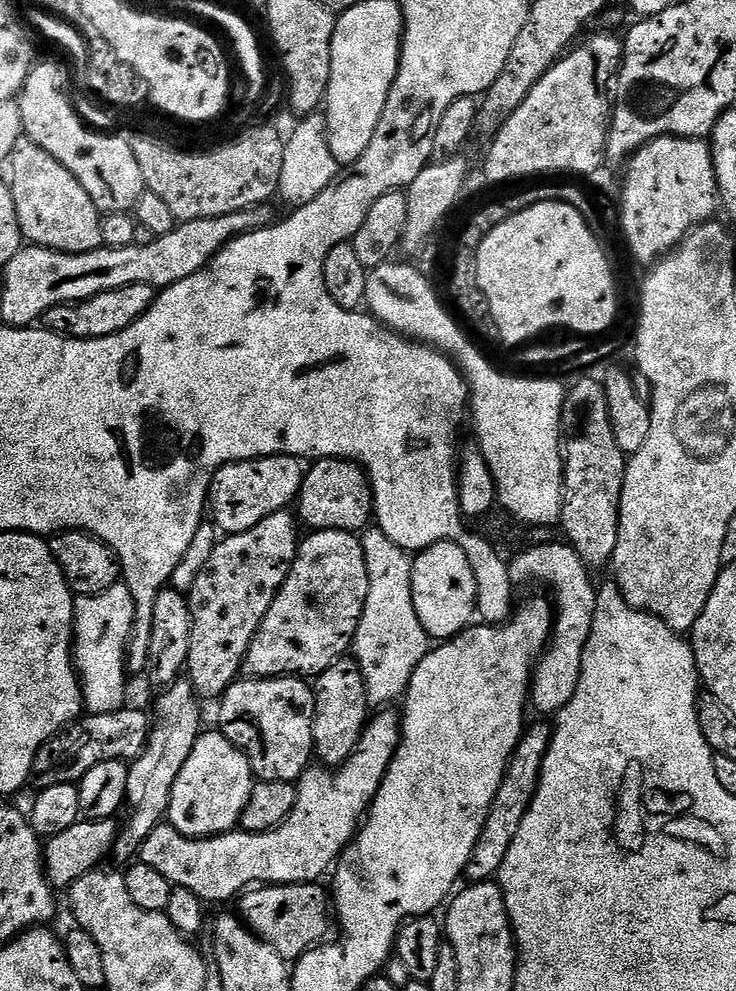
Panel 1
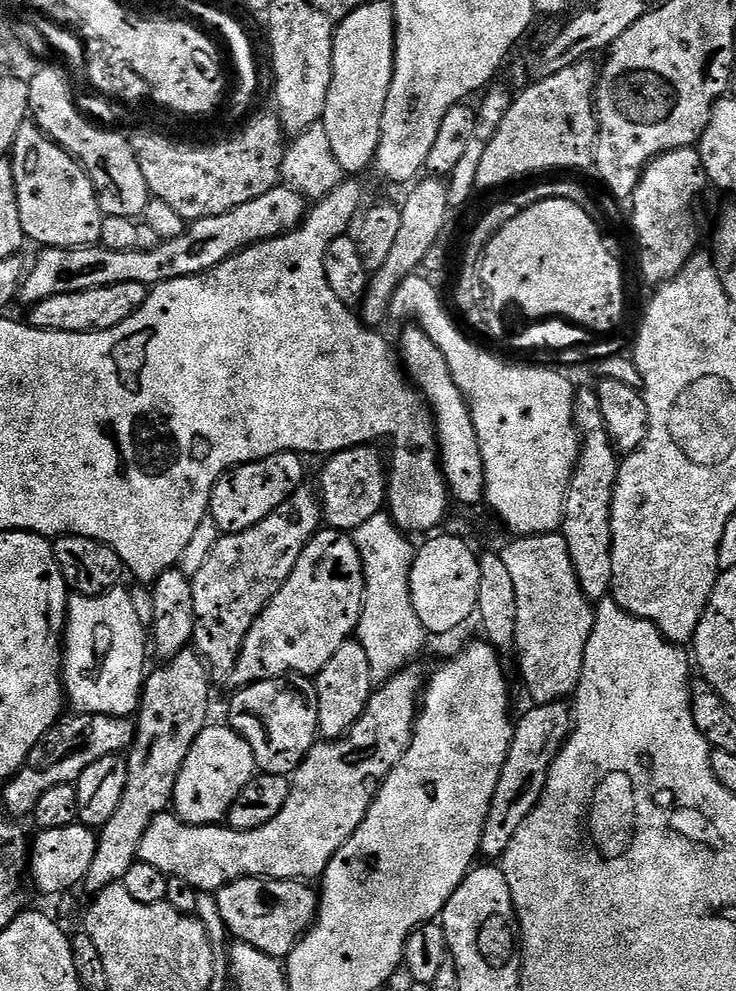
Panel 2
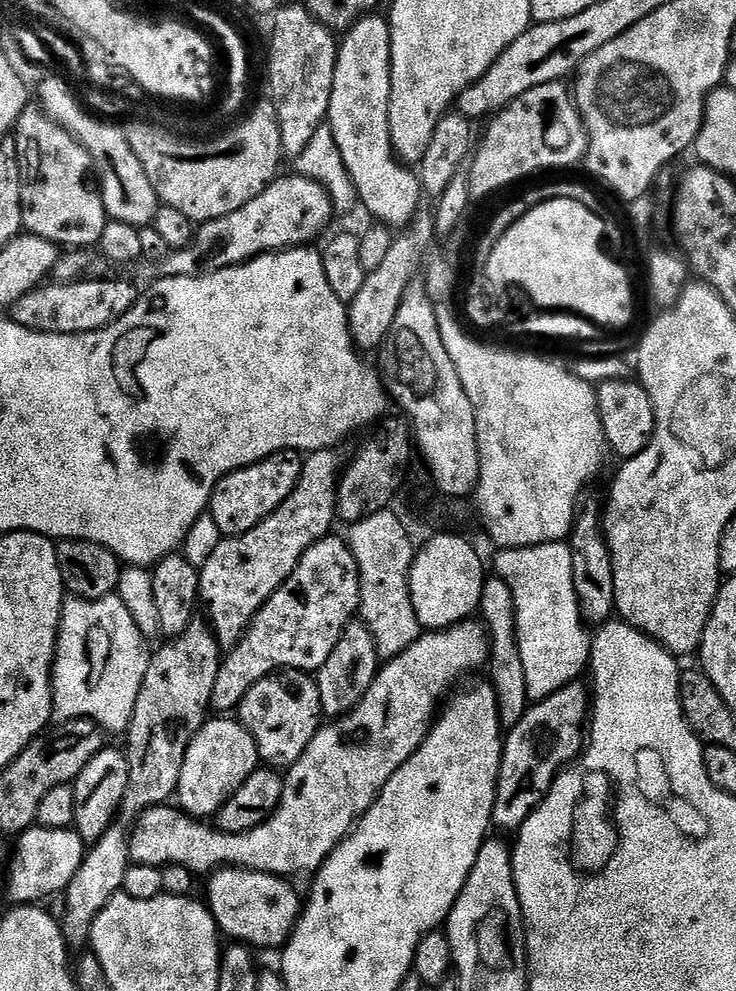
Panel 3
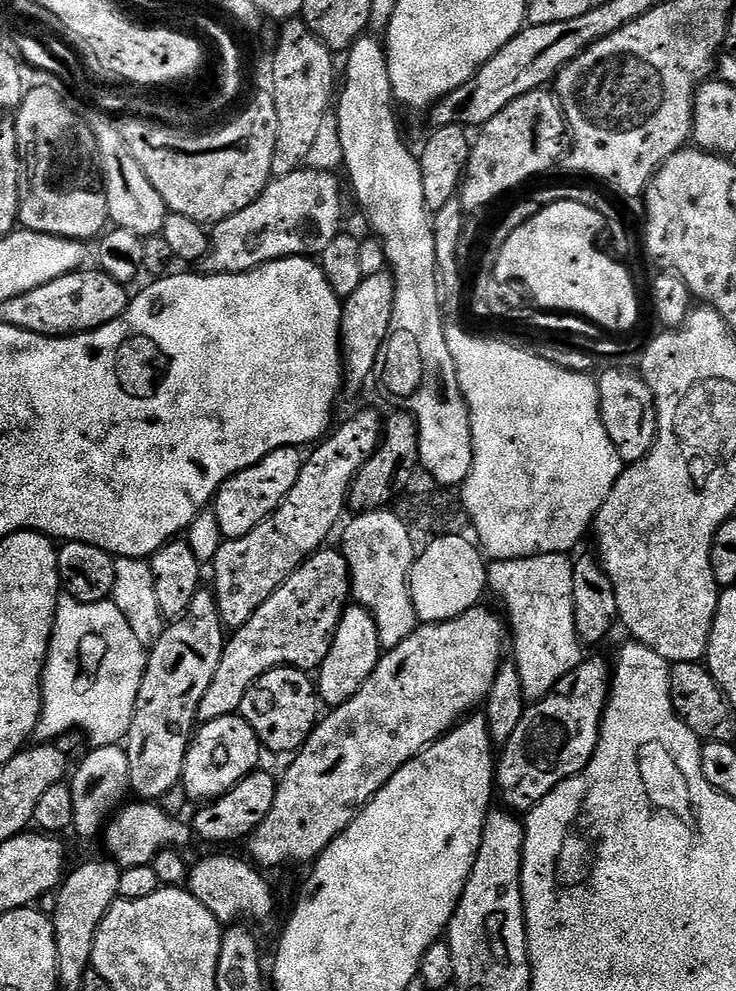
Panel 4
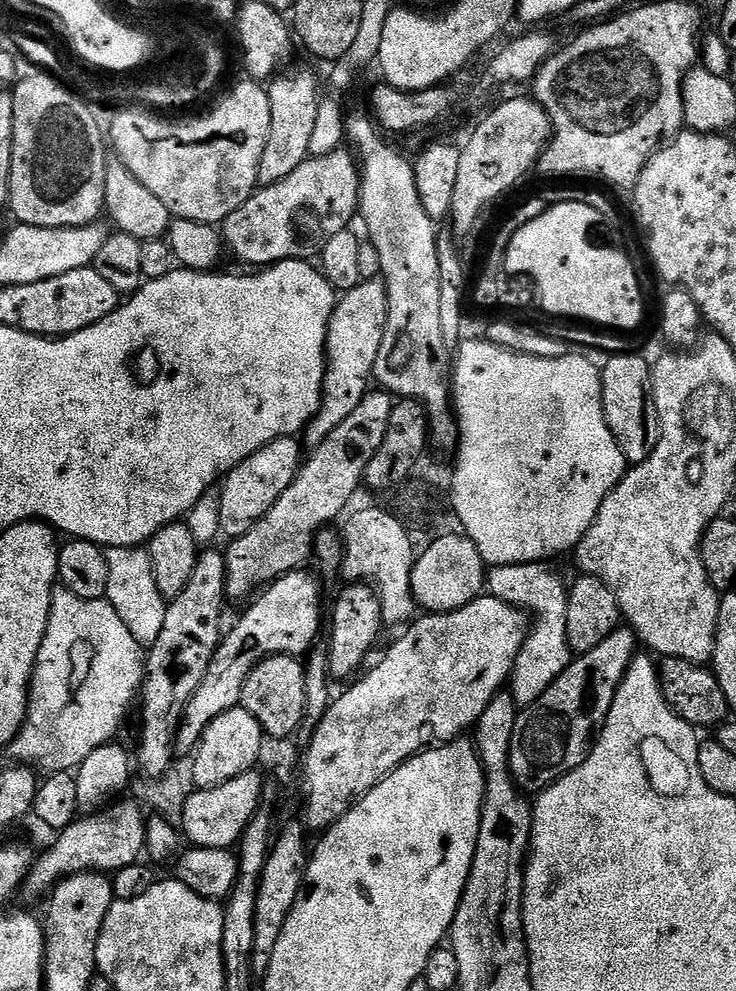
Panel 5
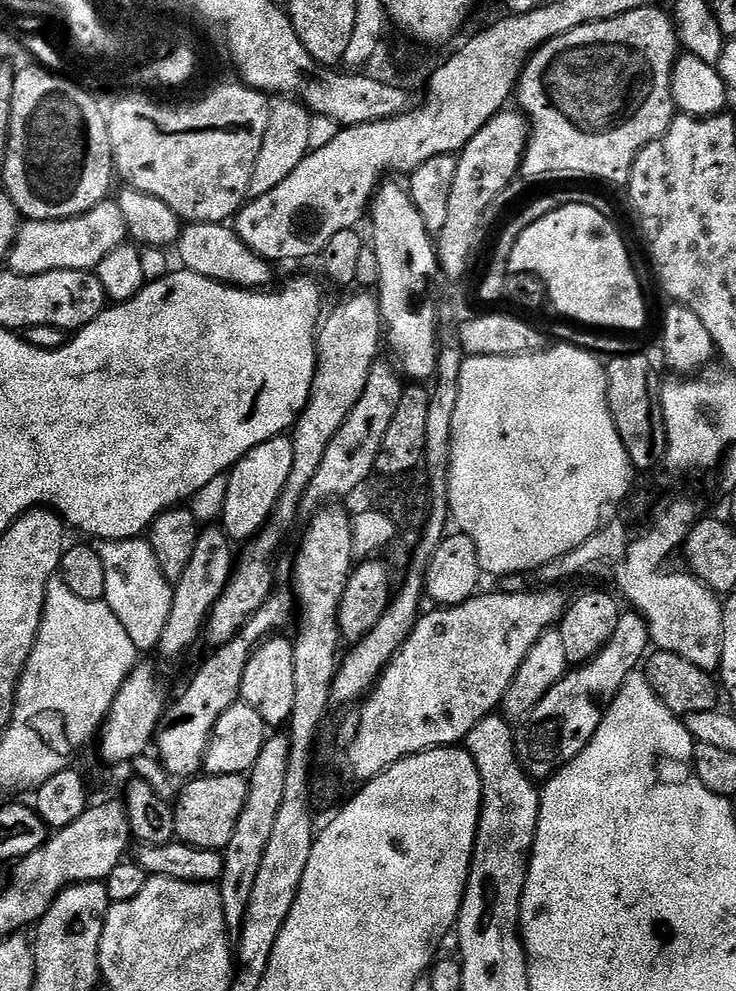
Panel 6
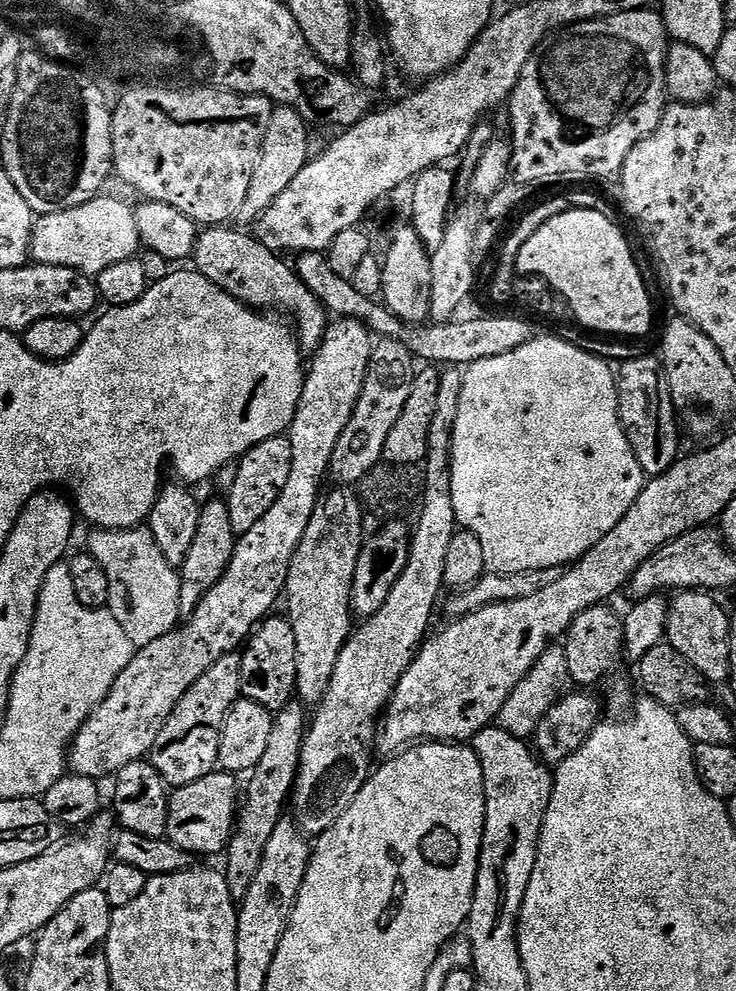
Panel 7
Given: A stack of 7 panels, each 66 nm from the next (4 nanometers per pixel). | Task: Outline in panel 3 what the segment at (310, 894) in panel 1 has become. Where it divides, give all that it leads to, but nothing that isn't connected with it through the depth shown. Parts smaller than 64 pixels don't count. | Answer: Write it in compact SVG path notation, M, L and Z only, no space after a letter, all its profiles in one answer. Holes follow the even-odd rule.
M218 868L207 880L206 903L217 928L229 941L247 944L256 950L283 949L302 911L302 896L288 885L291 883L285 877L249 868Z

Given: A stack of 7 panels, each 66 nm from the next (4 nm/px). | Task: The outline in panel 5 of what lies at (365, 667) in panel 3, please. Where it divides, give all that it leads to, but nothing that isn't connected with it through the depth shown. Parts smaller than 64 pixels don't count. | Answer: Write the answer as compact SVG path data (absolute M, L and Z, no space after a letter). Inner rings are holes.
M352 582L344 587L348 588L341 590L340 597L332 608L332 638L330 646L327 645L326 648L328 674L333 681L348 679L351 681L353 679L351 676L365 667L364 659L371 654L372 647L380 636L380 628L385 627L380 599L372 585Z

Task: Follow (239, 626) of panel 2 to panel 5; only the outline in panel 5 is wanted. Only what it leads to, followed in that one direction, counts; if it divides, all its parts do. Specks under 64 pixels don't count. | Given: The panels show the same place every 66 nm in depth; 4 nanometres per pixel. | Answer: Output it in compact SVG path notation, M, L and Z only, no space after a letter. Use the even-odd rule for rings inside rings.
M383 390L369 391L368 395L362 398L362 402L358 402L354 414L350 414L350 418L346 418L346 422L342 422L342 426L338 426L338 430L331 432L326 438L326 442L322 442L319 447L311 451L312 457L309 460L307 457L301 463L300 472L286 490L286 494L282 494L282 498L278 498L278 502L274 502L274 506L270 506L266 515L250 530L246 530L246 534L235 537L229 543L232 545L224 552L226 597L229 601L244 599L247 601L261 586L273 584L279 576L284 576L287 572L303 569L307 565L304 563L308 559L310 561L313 559L316 533L335 525L332 523L336 519L339 521L349 511L348 503L351 502L352 495L362 488L366 466L370 466L374 454L378 454L378 450L382 446L382 438L386 438L393 403L393 397L389 393Z

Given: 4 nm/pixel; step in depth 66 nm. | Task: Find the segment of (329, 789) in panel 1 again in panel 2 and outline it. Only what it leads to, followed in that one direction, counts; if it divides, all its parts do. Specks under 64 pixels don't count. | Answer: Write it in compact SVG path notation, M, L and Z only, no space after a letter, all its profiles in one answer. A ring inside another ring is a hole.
M409 666L395 672L389 680L383 681L373 691L371 698L368 700L366 710L362 714L362 718L358 718L358 722L354 722L354 726L348 733L338 740L330 740L327 742L318 742L310 750L310 754L306 754L306 758L298 766L298 770L292 773L290 779L292 789L290 790L290 798L287 799L286 806L275 816L270 822L266 822L266 826L258 826L254 830L238 830L237 828L229 828L223 823L207 824L206 826L194 826L182 822L171 811L163 812L160 816L150 822L150 826L146 830L146 834L142 836L142 846L138 859L146 862L150 866L162 870L162 874L166 874L174 880L185 880L190 886L194 886L196 891L201 894L215 894L224 884L229 884L235 880L241 880L247 876L261 876L264 880L303 880L312 882L323 877L324 871L328 868L328 863L334 858L334 854L338 854L338 850L348 841L354 834L354 830L358 830L358 826L362 826L362 822L366 818L366 814L372 805L372 799L375 798L376 792L380 789L382 781L387 778L394 770L394 766L398 766L398 762L402 762L402 758L407 754L408 747L412 744L412 733L416 731L416 717L418 715L418 705L422 700L422 689L425 687L425 677L420 677L420 672L416 666Z

